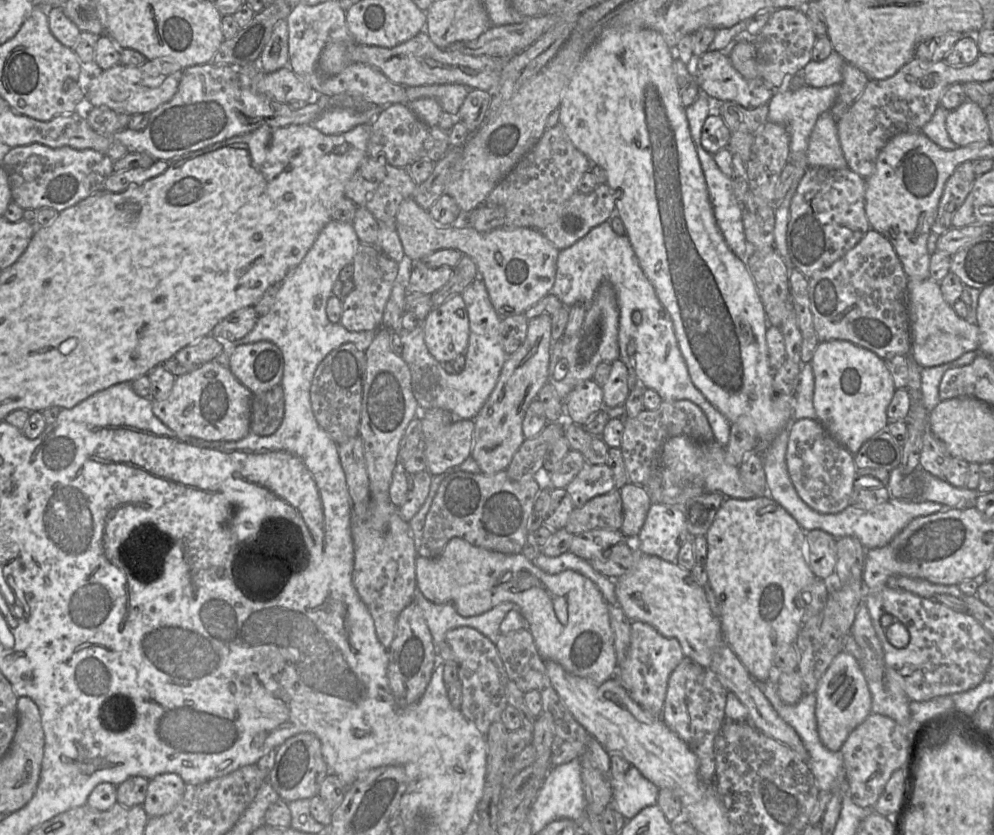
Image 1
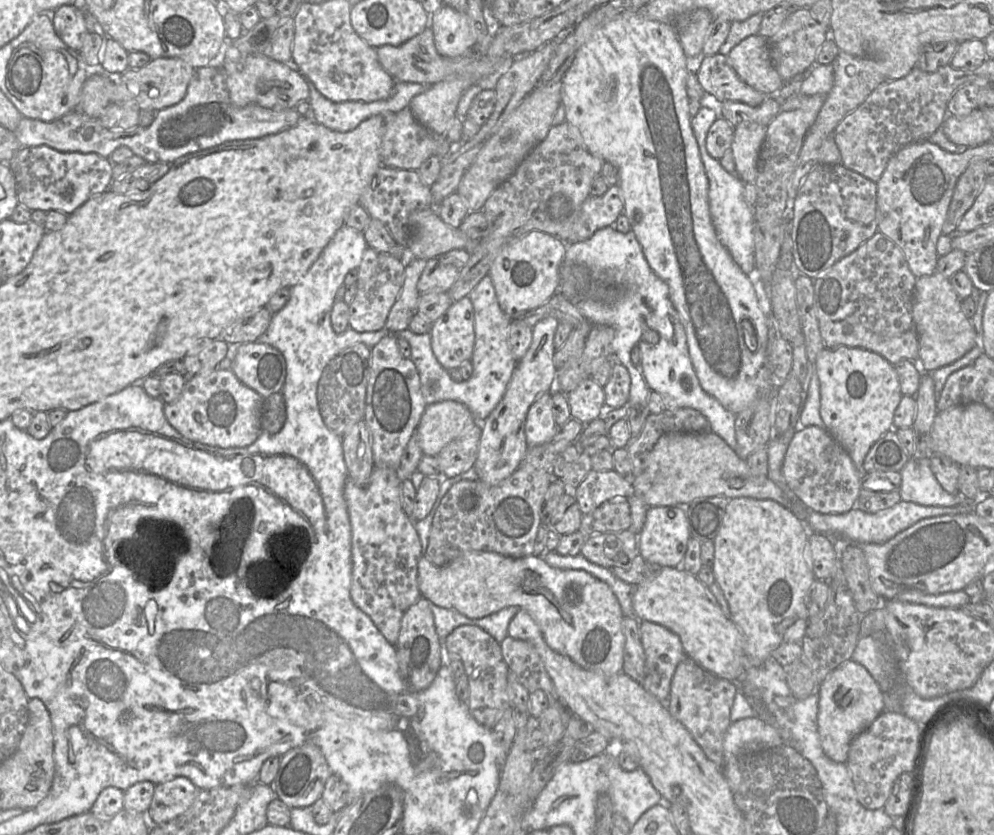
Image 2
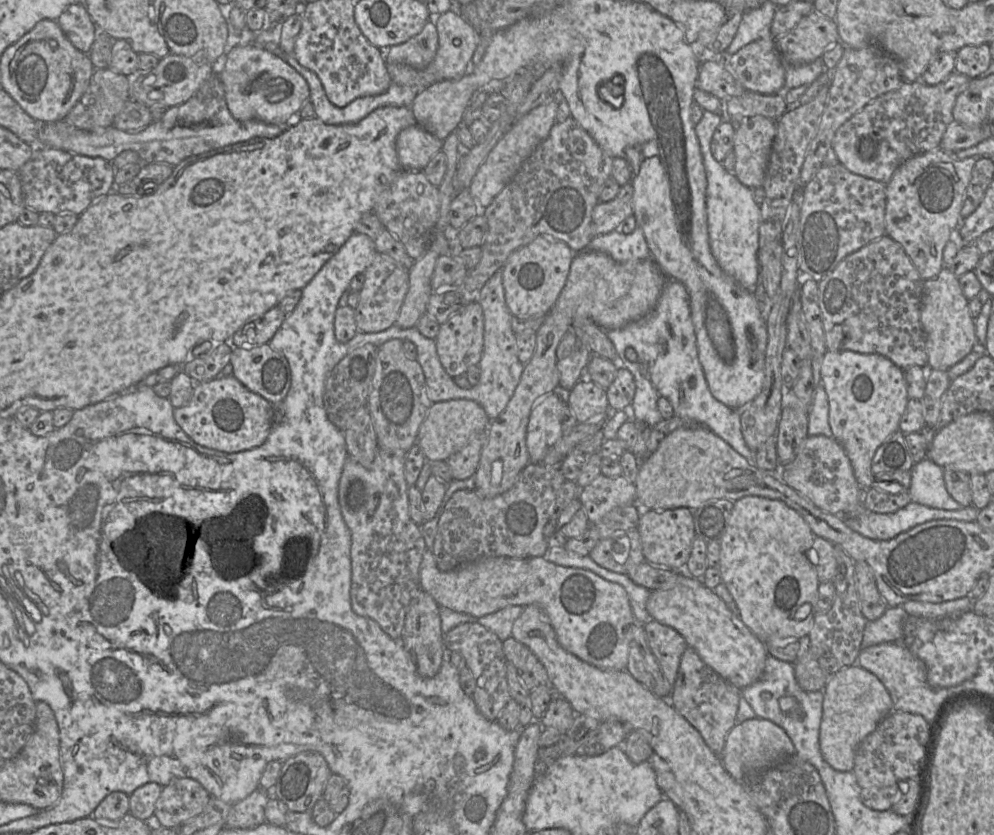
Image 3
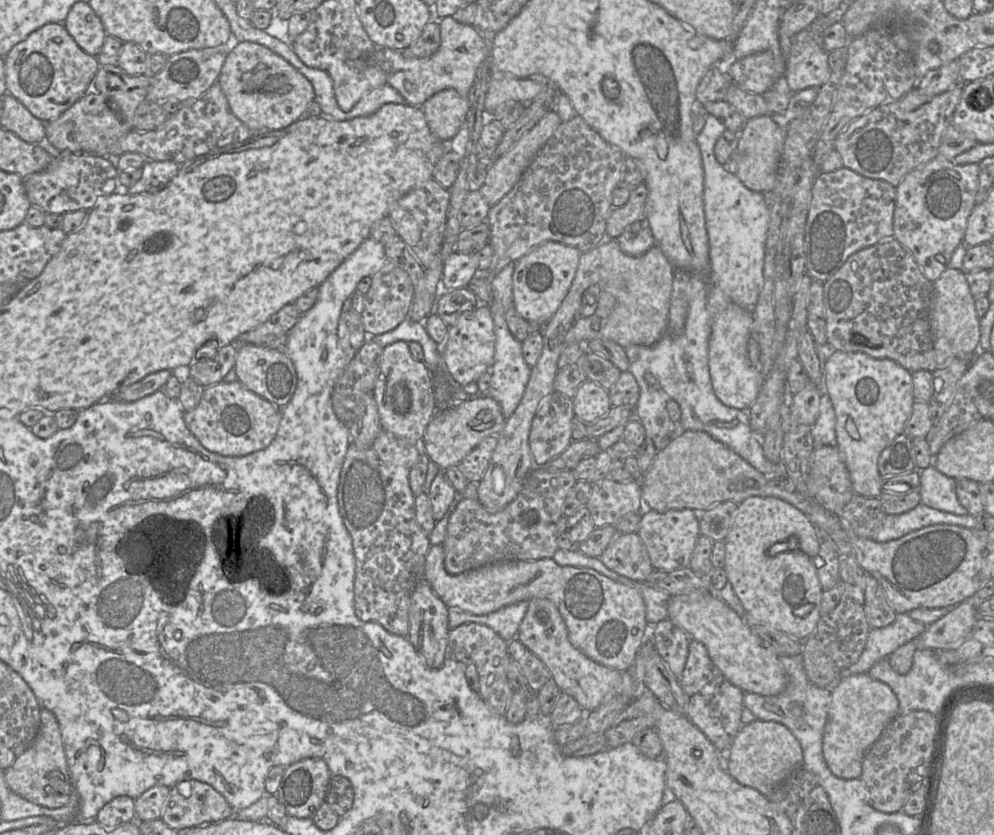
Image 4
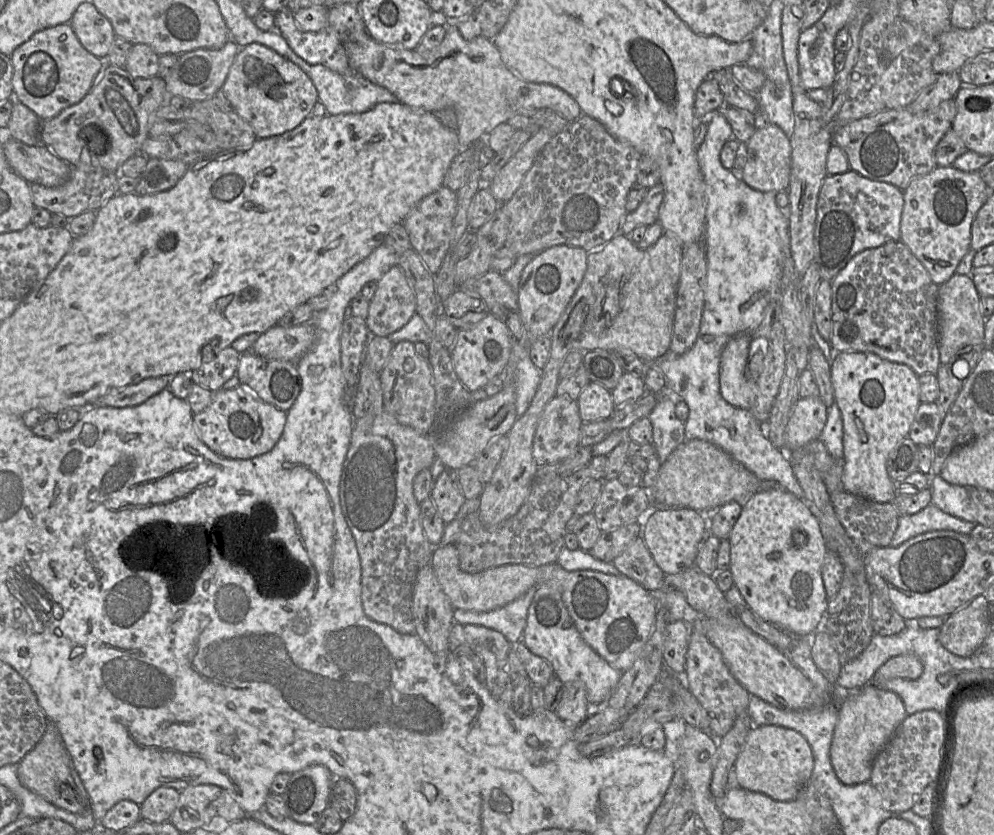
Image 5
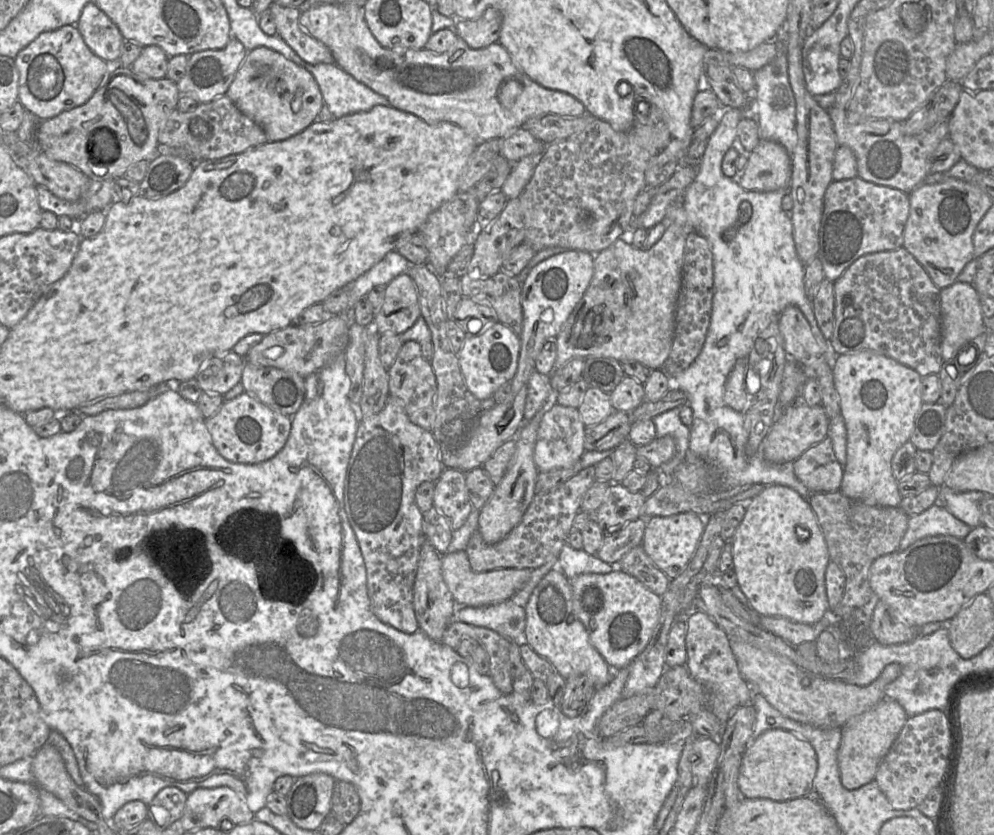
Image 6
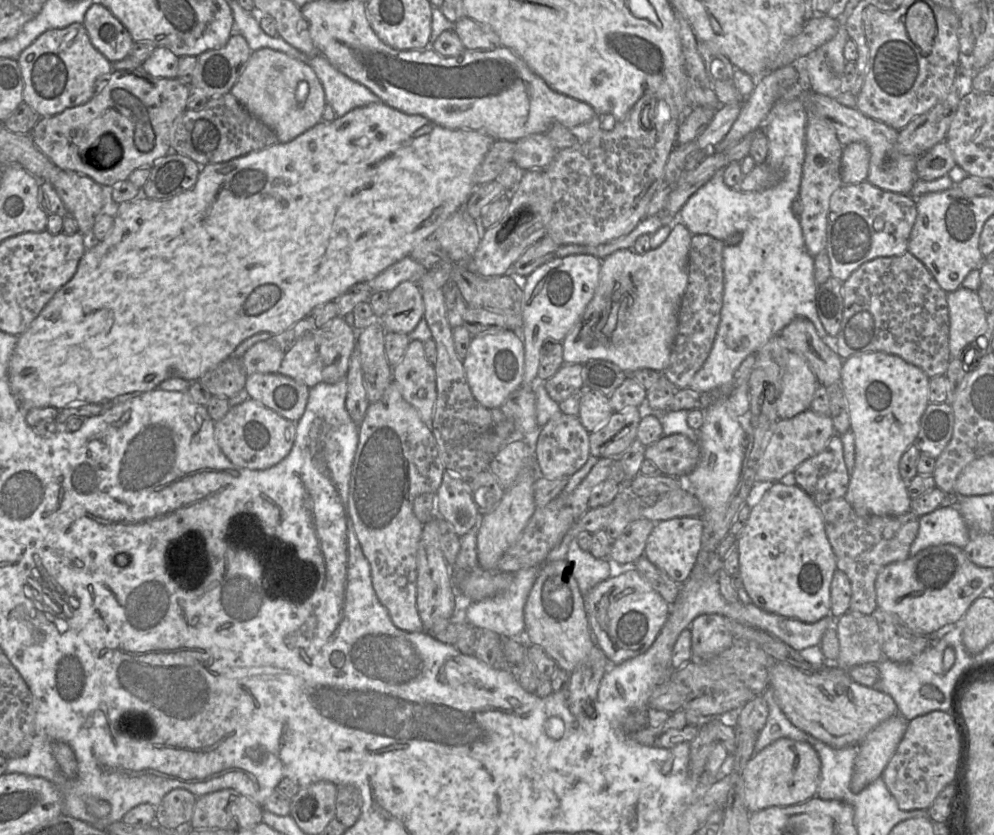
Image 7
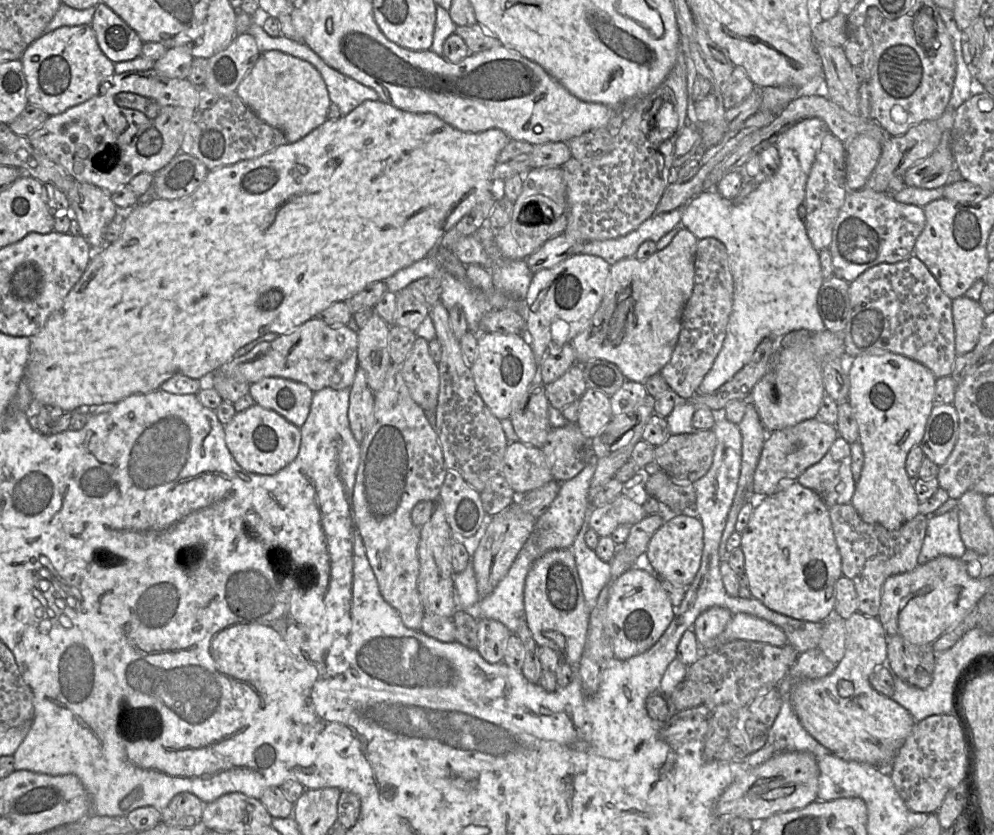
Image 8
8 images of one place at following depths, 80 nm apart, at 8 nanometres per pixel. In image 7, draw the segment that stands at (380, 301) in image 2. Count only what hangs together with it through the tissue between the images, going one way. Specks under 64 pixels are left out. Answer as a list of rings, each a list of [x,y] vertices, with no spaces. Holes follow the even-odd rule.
[[[403,281],[389,292],[388,309],[386,313],[377,318],[381,321],[387,331],[409,334],[412,332],[419,321],[424,317],[424,302],[421,290],[415,281]]]

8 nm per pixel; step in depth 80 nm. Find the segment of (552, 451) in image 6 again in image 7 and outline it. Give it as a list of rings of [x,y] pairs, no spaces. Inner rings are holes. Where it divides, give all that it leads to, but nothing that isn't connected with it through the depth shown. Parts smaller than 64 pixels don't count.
[[[557,413],[540,428],[535,449],[540,475],[547,479],[571,477],[591,455],[589,432],[578,416]]]

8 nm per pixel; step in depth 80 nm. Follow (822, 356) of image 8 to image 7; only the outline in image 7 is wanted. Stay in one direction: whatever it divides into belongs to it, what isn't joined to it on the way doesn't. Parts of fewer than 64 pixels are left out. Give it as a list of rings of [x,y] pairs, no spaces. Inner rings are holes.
[[[789,352],[777,401],[778,419],[789,419],[810,409],[815,391],[820,384],[807,361]]]

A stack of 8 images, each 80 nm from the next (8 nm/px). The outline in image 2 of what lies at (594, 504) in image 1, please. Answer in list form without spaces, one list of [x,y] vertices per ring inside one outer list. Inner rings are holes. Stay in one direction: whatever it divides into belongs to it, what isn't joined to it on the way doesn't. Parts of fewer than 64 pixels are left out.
[[[614,498],[583,515],[578,531],[591,535],[627,530],[630,525],[631,512],[627,498]]]

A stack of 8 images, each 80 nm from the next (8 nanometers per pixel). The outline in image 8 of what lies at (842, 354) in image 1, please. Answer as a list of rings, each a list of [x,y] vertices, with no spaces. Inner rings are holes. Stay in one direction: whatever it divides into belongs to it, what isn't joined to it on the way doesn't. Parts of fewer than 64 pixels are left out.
[[[873,350],[870,354],[853,359],[849,379],[848,403],[858,423],[859,442],[864,452],[861,475],[855,485],[851,504],[864,522],[896,530],[919,513],[920,501],[915,493],[913,480],[906,472],[906,459],[911,448],[919,445],[923,439],[927,420],[934,407],[938,378],[920,362],[885,350]]]

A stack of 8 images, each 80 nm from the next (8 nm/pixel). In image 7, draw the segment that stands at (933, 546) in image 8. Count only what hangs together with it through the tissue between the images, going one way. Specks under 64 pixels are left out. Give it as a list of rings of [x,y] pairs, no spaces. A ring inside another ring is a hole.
[[[940,505],[934,511],[919,517],[919,529],[910,547],[910,555],[930,546],[953,544],[964,548],[972,530],[957,507]]]

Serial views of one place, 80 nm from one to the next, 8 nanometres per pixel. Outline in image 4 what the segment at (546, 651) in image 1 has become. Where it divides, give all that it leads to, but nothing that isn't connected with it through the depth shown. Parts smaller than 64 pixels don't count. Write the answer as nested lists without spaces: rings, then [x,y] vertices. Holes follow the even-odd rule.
[[[442,544],[431,545],[425,558],[423,578],[447,607],[459,608],[474,615],[489,614],[506,605],[524,600],[549,599],[557,607],[567,627],[571,644],[588,658],[619,672],[625,672],[633,664],[636,652],[649,630],[646,607],[636,589],[611,580],[591,568],[560,566],[552,558],[494,562],[451,575],[444,566]]]

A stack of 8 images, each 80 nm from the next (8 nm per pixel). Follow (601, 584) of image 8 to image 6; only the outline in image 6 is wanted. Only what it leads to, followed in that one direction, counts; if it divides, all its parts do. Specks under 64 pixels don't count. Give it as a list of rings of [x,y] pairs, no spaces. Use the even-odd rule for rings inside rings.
[[[566,543],[558,557],[558,568],[570,579],[580,574],[609,574],[618,569],[618,563],[606,563],[596,555],[576,550]]]

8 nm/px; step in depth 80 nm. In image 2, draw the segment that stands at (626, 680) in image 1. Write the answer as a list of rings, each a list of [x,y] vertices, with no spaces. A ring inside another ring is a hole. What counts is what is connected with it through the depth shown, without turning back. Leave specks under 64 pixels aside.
[[[639,620],[639,631],[645,653],[645,670],[642,682],[638,683],[666,703],[675,669],[687,655],[679,636],[664,626]]]

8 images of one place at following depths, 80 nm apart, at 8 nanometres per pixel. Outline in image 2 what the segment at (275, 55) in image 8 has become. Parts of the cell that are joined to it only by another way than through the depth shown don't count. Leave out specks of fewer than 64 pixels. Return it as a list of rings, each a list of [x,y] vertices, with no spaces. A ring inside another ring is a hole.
[[[232,46],[226,50],[223,67],[227,73],[227,87],[231,102],[239,107],[256,103],[269,109],[296,108],[299,103],[309,100],[310,90],[307,79],[291,64],[272,59],[266,53],[241,55]]]

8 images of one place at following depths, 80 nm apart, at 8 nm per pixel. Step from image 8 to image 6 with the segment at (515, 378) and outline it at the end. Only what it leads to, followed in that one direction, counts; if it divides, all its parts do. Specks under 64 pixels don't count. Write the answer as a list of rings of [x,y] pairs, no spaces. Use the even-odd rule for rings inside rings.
[[[496,322],[481,335],[466,336],[457,357],[469,391],[479,400],[493,397],[499,387],[513,378],[520,348],[520,337],[501,322]]]

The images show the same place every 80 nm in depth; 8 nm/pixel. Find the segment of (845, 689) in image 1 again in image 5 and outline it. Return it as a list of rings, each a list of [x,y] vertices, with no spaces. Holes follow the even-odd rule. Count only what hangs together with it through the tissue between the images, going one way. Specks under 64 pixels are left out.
[[[867,684],[848,694],[840,694],[838,720],[830,746],[834,772],[844,785],[856,785],[870,779],[877,754],[907,717],[901,698],[894,692]]]

